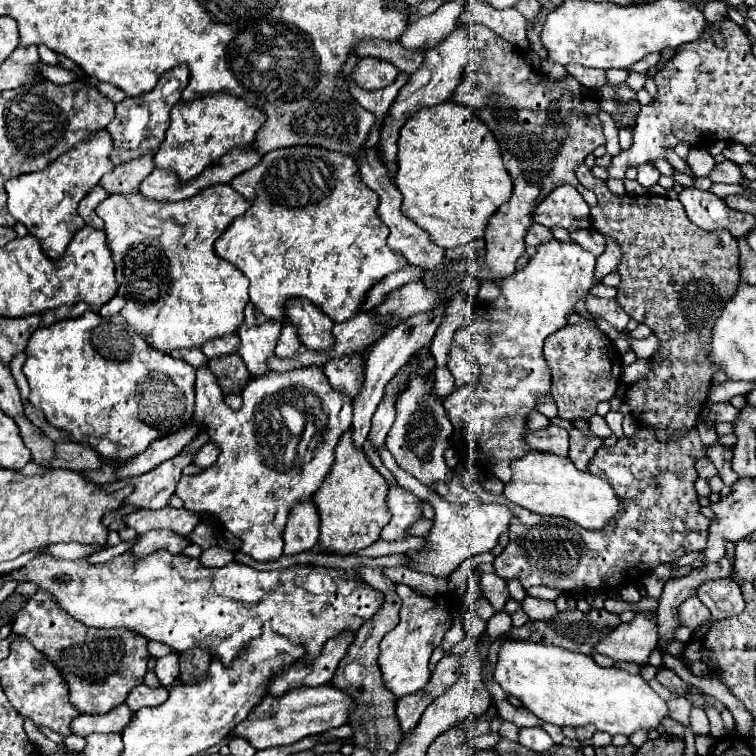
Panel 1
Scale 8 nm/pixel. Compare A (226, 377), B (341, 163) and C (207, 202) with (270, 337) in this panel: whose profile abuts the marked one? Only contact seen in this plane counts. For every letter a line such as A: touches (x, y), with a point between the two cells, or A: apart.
A: touches (244, 364)
B: touches (263, 313)
C: touches (243, 317)

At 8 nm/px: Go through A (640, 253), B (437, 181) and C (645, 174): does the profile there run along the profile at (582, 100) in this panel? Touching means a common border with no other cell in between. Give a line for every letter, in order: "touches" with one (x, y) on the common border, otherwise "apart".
A: touches (585, 186)
B: touches (500, 156)
C: apart

